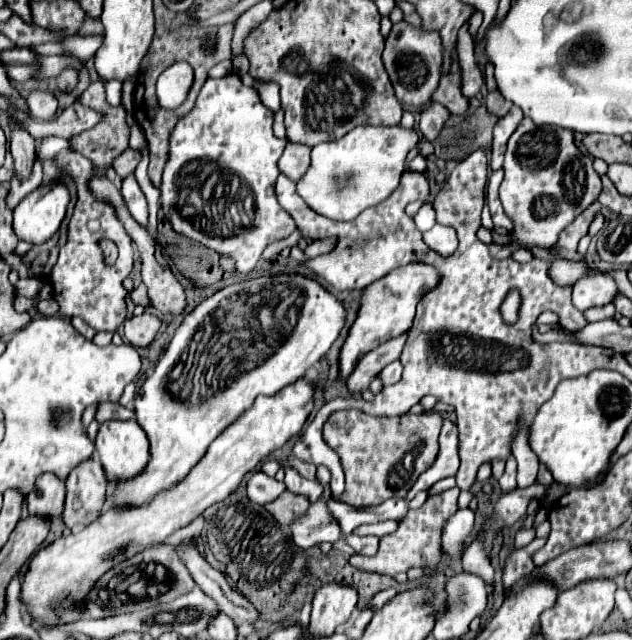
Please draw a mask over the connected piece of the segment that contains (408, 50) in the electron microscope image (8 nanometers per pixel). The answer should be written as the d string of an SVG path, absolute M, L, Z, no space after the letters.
M398 21L386 39L382 59L400 103L424 107L432 101L430 95L434 95L442 79L442 39L438 39L438 31L420 31L406 21Z

